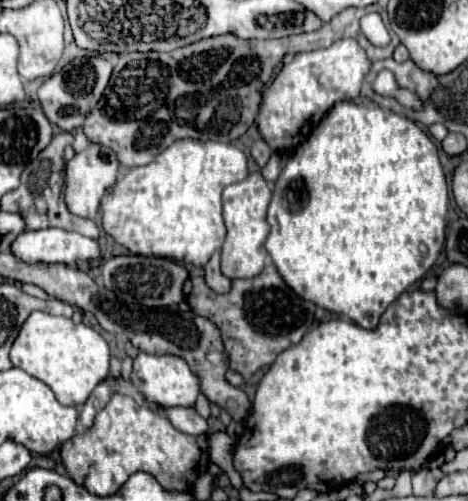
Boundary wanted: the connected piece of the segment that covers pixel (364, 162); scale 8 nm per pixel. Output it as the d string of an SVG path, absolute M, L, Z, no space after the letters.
M342 100L330 108L330 112L322 118L322 122L316 126L316 130L310 134L306 142L302 142L296 152L288 158L280 178L276 180L274 196L268 208L268 224L270 234L266 238L266 250L270 258L274 260L280 276L286 280L286 284L304 300L310 300L330 312L344 314L352 318L362 328L376 328L382 312L414 282L424 278L424 274L432 268L436 262L444 240L446 240L446 212L448 212L448 184L444 170L438 160L438 150L434 142L428 138L426 132L414 122L408 120L392 110L372 105L364 108L364 105L356 104L350 100Z

